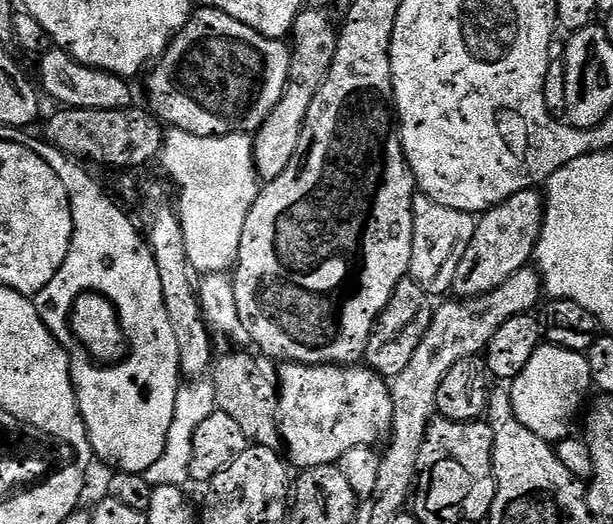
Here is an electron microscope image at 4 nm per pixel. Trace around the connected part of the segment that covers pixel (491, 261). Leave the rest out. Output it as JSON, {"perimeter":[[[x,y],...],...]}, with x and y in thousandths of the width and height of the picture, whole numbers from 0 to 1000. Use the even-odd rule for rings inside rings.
{"perimeter":[[[879,359],[845,365],[796,405],[781,408],[773,456],[747,502],[747,525],[741,525],[737,552],[746,569],[785,567],[825,540],[832,525],[856,511],[869,496],[874,466],[887,431],[889,370]]]}

